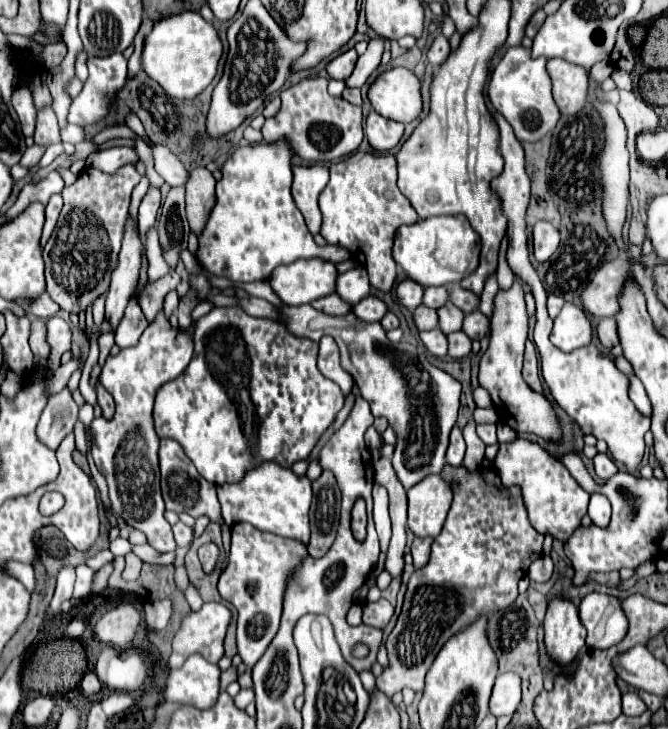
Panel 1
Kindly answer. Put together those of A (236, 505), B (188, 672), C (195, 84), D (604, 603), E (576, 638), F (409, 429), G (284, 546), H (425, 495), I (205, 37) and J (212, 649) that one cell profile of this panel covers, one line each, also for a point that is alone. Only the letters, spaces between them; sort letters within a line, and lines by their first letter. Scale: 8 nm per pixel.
A
B
C I
D
E
F
G
H
J

